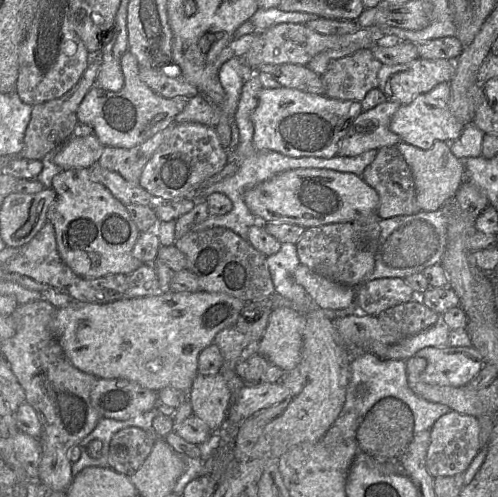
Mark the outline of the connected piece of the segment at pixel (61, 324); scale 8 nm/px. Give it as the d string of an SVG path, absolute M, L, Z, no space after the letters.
M160 292L138 298L114 300L108 303L80 303L57 308L50 323L51 331L70 362L83 372L102 379L125 379L159 392L171 387L182 391L184 402L172 417L173 428L193 415L190 392L198 375L200 352L214 343L215 336L225 328L234 327L245 302L223 293Z

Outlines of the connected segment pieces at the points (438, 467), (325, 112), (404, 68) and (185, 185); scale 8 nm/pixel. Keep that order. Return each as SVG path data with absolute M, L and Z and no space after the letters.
M456 411L441 416L430 429L430 444L426 456L430 476L437 478L464 473L481 450L480 430L480 423L474 416Z
M286 87L262 88L259 92L258 105L252 113L253 145L257 151L275 151L296 158L330 159L338 155L339 141L362 112L362 105L359 101L340 100Z
M417 57L407 63L382 65L377 88L387 100L407 105L438 84L450 82L455 73L456 65L452 60Z
M193 122L177 123L170 137L160 145L144 166L139 184L159 201L186 199L191 190L198 189L207 179L219 173L230 159L231 154L222 146L214 127Z

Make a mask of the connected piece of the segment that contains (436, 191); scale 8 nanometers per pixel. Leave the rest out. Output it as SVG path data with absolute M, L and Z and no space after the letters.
M436 141L427 150L422 150L405 142L400 142L396 147L412 171L416 200L421 211L437 211L451 198L455 197L465 180L465 170L462 160L455 157L451 152L449 142Z

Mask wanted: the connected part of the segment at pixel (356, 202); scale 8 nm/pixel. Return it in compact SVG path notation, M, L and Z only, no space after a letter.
M294 169L279 173L244 193L244 202L262 223L289 223L305 229L377 213L379 196L361 176L329 169Z

